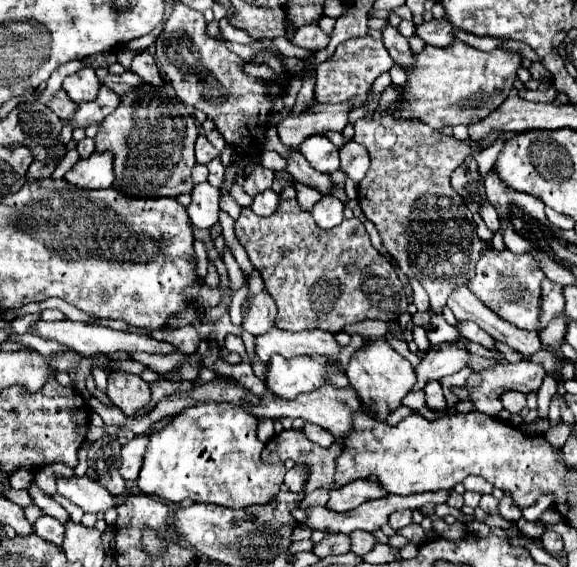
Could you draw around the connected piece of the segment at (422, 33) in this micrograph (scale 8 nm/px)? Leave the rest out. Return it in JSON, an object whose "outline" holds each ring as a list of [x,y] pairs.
{"outline":[[[444,17],[444,19],[432,19],[430,23],[422,23],[420,27],[416,27],[416,35],[420,39],[424,39],[428,45],[436,45],[436,47],[450,47],[450,43],[454,43],[454,25]]]}

